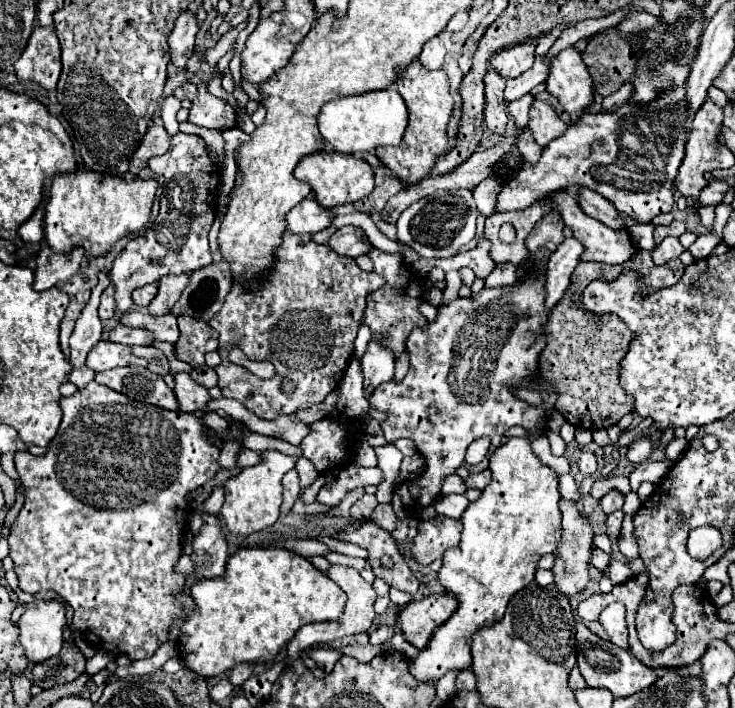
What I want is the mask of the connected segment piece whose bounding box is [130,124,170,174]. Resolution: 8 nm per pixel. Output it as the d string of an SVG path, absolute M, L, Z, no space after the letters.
M150 124L138 152L134 154L134 160L130 162L130 172L138 174L142 168L148 166L148 160L152 156L164 156L170 150L170 136L164 130L164 126Z

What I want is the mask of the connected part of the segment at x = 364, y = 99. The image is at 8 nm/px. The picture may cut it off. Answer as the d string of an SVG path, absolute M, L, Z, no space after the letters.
M396 88L332 100L322 106L318 116L320 134L334 146L334 150L344 154L376 150L378 146L398 146L402 142L402 134L406 132L406 124L408 108Z

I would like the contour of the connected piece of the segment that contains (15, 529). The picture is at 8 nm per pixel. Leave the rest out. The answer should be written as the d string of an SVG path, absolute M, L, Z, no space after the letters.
M90 382L84 390L78 390L76 396L62 398L60 400L62 408L62 424L58 434L48 446L48 452L44 456L32 456L30 452L16 452L14 462L16 470L20 474L20 480L26 490L26 500L24 506L18 514L18 520L12 526L12 534L8 536L10 544L10 556L14 560L14 570L18 574L18 586L22 592L28 594L38 594L40 590L54 590L60 594L72 608L74 608L74 618L72 626L92 644L96 650L104 650L110 654L124 654L130 660L140 660L148 658L156 652L156 648L164 642L168 642L168 628L172 620L182 612L180 604L176 602L174 594L184 588L184 576L174 576L174 564L182 556L182 538L188 528L188 494L202 488L208 480L216 476L220 470L218 458L222 448L210 440L208 436L208 426L204 424L202 418L194 414L184 414L184 412L170 412L162 410L158 406L148 406L148 404L138 404L130 400L124 394L118 394L106 386L100 386L96 382Z

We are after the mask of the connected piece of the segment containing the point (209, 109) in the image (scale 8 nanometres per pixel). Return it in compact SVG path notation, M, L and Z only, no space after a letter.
M200 84L198 96L192 100L188 122L210 130L228 130L236 126L236 112L228 102L212 96L206 84Z

